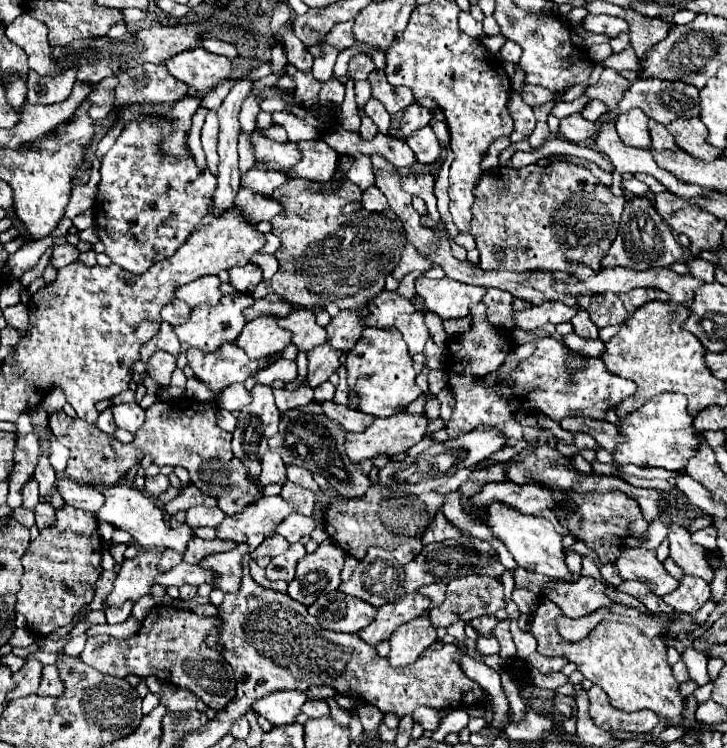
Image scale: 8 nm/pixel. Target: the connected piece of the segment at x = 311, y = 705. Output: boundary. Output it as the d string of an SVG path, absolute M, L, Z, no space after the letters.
M307 700L303 704L303 714L307 714L307 718L329 716L329 704L325 700Z

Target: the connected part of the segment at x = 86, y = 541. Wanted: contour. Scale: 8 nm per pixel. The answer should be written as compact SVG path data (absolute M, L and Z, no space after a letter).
M67 504L57 510L57 524L53 530L39 532L21 562L25 576L17 592L15 610L25 616L33 634L47 636L59 626L69 626L75 612L93 600L95 582L101 574L101 552L101 536L93 514Z

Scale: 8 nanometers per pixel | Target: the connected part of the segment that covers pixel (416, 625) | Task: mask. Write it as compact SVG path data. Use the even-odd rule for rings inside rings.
M419 616L403 626L399 626L389 642L389 662L391 666L409 666L413 664L423 650L427 650L437 640L437 630L431 626L431 620L427 616Z

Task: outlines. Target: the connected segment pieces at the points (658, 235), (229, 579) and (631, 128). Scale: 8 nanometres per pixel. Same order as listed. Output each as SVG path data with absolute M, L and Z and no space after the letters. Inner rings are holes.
M635 196L635 198L629 198L625 204L619 234L617 234L615 242L611 244L607 256L603 258L601 266L603 268L627 266L627 268L635 268L635 270L649 270L655 266L671 266L671 264L679 262L681 256L683 256L683 250L681 250L679 242L675 240L671 228L663 222L663 218L659 218L651 200L645 196Z
M239 544L235 550L221 552L221 554L211 554L201 560L201 566L215 570L219 574L217 586L223 592L239 592L241 588L241 578L243 578L243 554L247 552L247 544Z
M631 110L627 114L621 114L615 126L625 144L637 148L651 148L651 134L647 130L647 122L649 118L647 114L643 114L643 110Z

